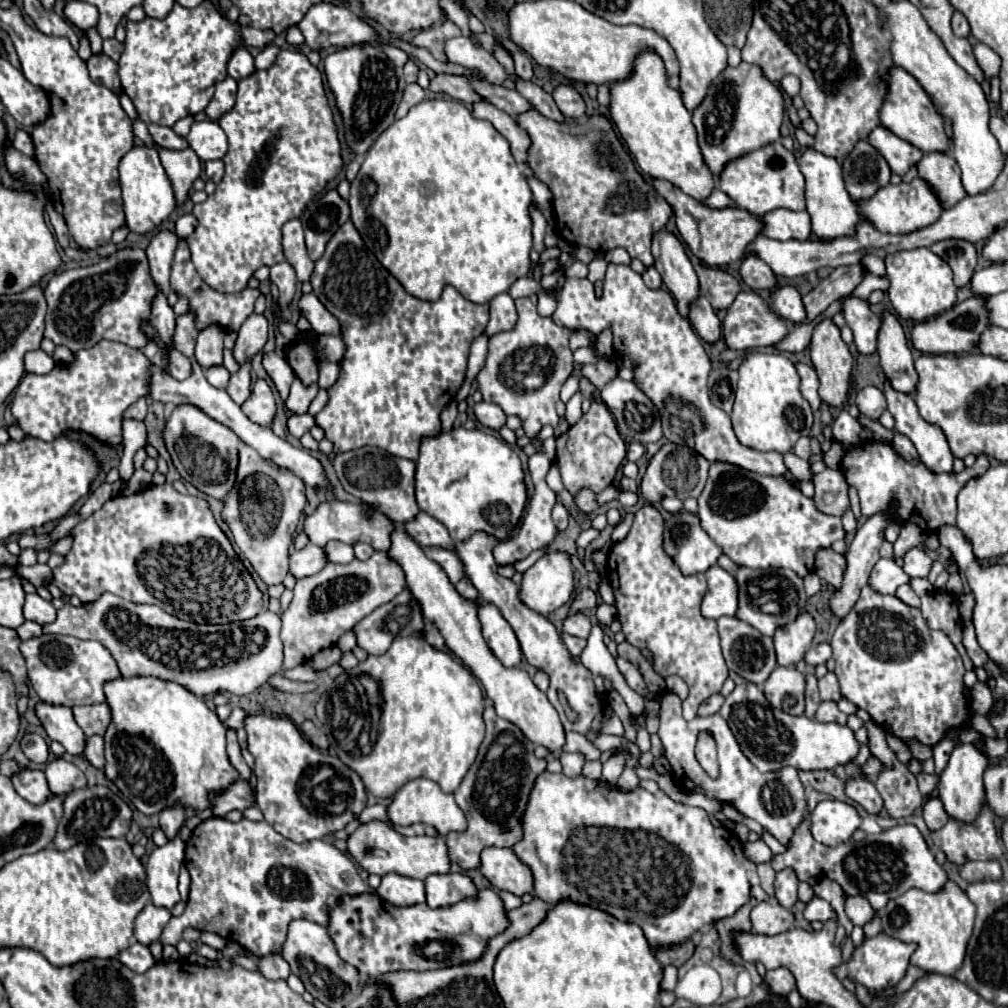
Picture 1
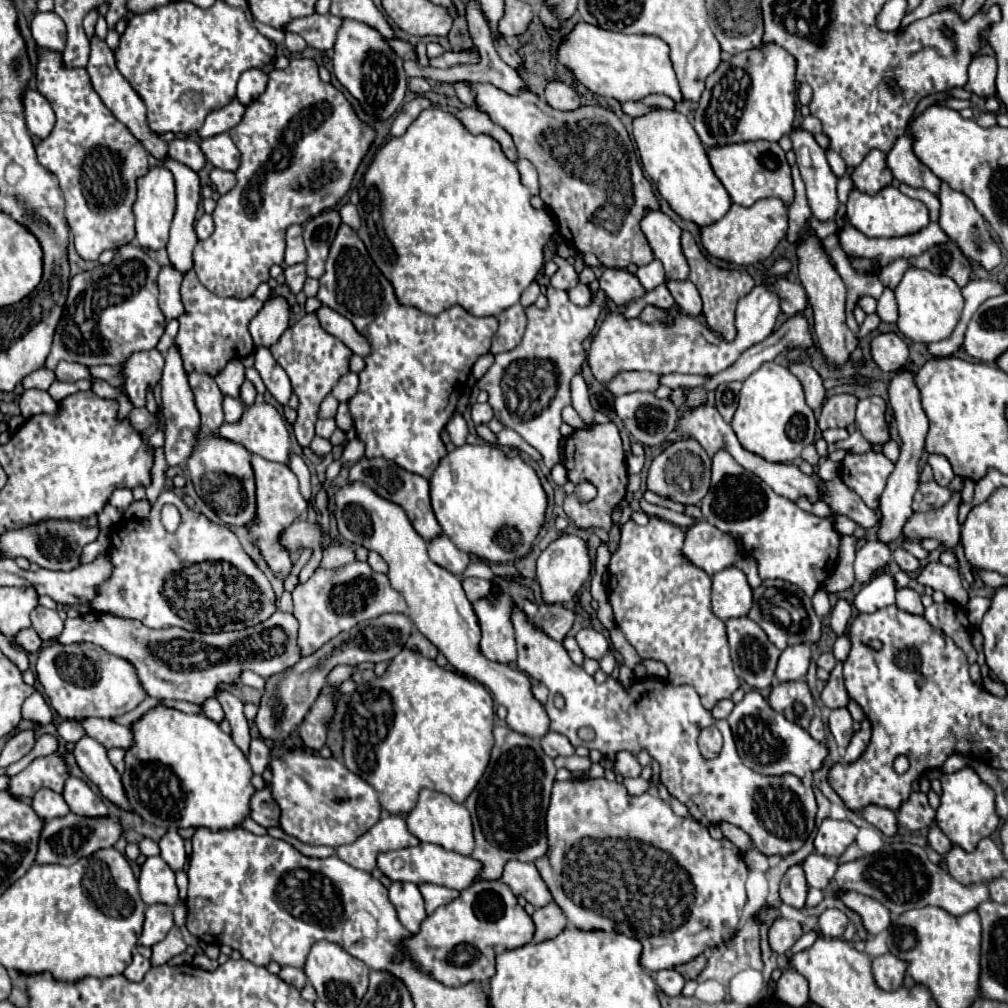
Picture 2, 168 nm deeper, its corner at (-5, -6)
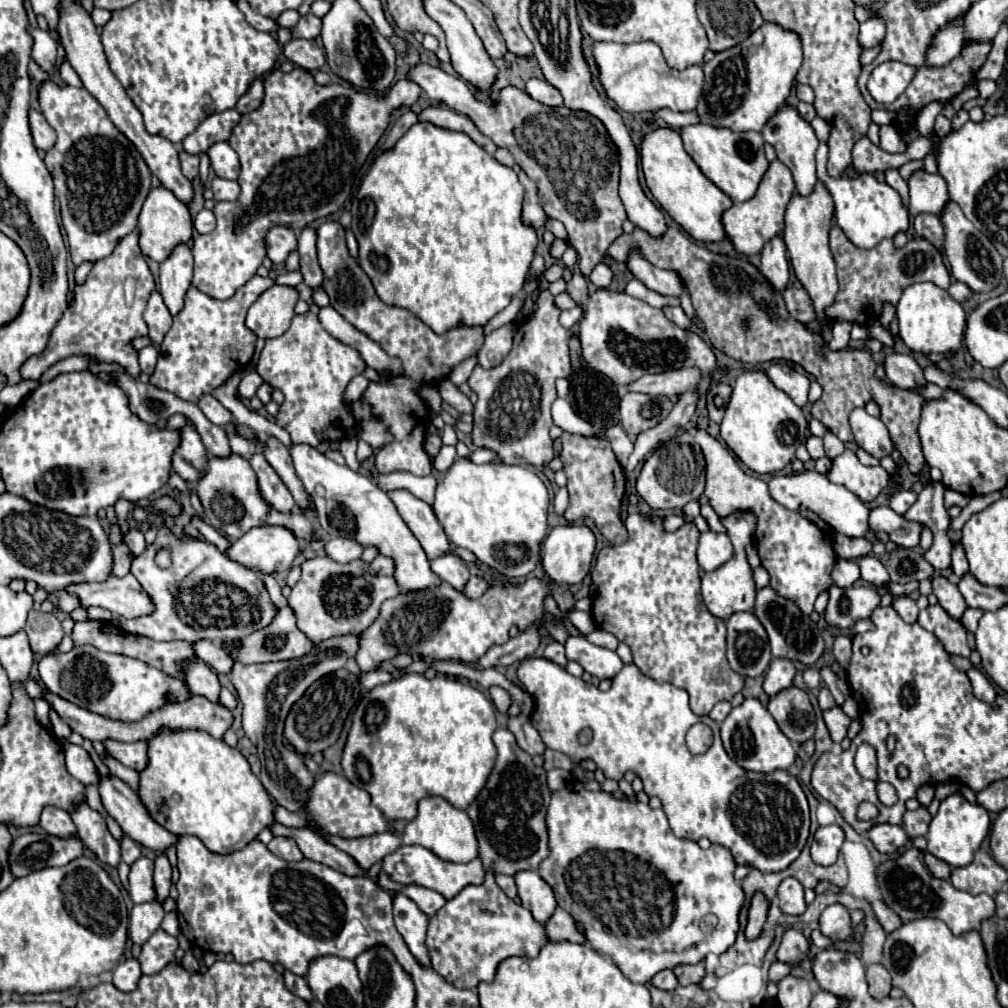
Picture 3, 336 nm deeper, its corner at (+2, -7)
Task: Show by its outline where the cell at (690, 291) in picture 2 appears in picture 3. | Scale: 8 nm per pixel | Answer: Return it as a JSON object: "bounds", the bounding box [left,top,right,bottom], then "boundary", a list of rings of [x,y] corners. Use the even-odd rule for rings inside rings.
{"bounds":[626,254,682,296],"boundary":[[[632,254],[626,264],[632,270],[632,274],[638,280],[642,280],[650,290],[654,290],[662,296],[680,296],[682,282],[680,282],[680,276],[676,272],[656,268],[654,264],[640,258],[638,254]]]}

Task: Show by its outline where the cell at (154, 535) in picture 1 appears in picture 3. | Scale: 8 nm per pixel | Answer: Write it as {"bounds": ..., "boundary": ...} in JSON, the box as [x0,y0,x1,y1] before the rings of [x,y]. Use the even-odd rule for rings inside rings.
{"bounds":[116,524,278,640],"boundary":[[[166,524],[158,528],[156,540],[140,556],[134,556],[132,574],[152,598],[154,612],[130,620],[116,616],[116,620],[120,630],[152,640],[236,640],[266,628],[278,612],[256,572],[230,560],[202,538],[176,536]],[[160,546],[172,548],[170,568],[158,568],[154,562]]]}

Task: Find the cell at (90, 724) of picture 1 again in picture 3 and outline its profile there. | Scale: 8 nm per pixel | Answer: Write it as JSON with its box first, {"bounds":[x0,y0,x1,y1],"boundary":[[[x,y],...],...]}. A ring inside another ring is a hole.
{"bounds":[104,740,146,770],"boundary":[[[104,740],[104,746],[110,756],[114,756],[118,762],[126,764],[128,768],[140,770],[146,764],[146,742],[118,742],[118,740]]]}

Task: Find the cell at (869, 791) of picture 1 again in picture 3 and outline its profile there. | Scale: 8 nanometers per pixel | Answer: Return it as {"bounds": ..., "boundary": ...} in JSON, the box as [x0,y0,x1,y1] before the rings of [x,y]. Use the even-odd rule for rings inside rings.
{"bounds":[868,824,908,854],"boundary":[[[876,824],[868,830],[868,838],[874,842],[874,846],[882,852],[882,854],[890,854],[896,852],[898,848],[902,848],[908,840],[906,832],[902,830],[902,826],[894,826],[894,824]]]}

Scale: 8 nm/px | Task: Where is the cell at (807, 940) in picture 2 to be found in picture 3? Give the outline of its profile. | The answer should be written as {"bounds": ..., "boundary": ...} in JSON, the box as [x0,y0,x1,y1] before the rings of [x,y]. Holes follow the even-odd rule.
{"bounds":[770,962,790,982],"boundary":[[[774,962],[770,966],[770,980],[772,982],[778,982],[780,978],[784,978],[788,974],[790,974],[790,964],[788,962]]]}

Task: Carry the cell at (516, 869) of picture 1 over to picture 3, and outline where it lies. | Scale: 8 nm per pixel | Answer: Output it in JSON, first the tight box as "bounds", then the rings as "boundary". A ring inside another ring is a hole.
{"bounds":[514,870,556,924],"boundary":[[[520,870],[514,874],[514,880],[518,886],[518,896],[522,900],[522,906],[528,908],[534,920],[538,920],[540,924],[548,920],[556,908],[556,898],[552,888],[534,870]]]}

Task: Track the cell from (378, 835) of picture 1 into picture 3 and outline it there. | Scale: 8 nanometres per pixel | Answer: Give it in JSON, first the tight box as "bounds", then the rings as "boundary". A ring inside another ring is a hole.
{"bounds":[382,846,484,900],"boundary":[[[400,846],[396,852],[388,854],[382,860],[382,870],[398,884],[404,884],[404,886],[418,884],[418,886],[440,892],[446,900],[454,898],[468,884],[484,882],[484,868],[478,858],[474,858],[472,862],[466,862],[466,864],[454,864],[454,862],[446,862],[446,860],[438,858],[434,852],[430,852],[422,846]]]}

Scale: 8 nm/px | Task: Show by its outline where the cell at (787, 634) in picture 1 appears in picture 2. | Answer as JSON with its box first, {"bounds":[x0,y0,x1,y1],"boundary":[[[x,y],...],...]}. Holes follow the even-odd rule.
{"bounds":[775,643,811,683],"boundary":[[[799,643],[795,647],[787,647],[777,663],[775,677],[779,683],[785,681],[797,681],[807,675],[807,667],[811,661],[811,649],[805,643]]]}

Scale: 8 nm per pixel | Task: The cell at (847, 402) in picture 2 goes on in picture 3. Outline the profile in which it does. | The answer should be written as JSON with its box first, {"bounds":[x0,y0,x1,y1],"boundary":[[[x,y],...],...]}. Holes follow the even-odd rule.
{"bounds":[608,222,924,472],"boundary":[[[670,222],[668,232],[660,240],[648,236],[646,232],[640,232],[638,228],[632,234],[622,234],[612,244],[612,248],[608,248],[608,254],[618,262],[626,262],[630,252],[634,250],[654,266],[674,270],[682,276],[690,290],[696,316],[704,322],[706,338],[716,350],[722,350],[734,360],[750,364],[784,358],[800,364],[806,372],[814,374],[824,388],[824,394],[818,402],[814,402],[812,416],[820,420],[830,432],[834,432],[842,442],[854,440],[848,424],[850,412],[874,398],[880,404],[882,422],[886,422],[892,442],[900,450],[902,458],[908,462],[912,472],[922,470],[924,456],[916,428],[920,422],[920,408],[924,404],[924,398],[916,392],[890,388],[886,386],[886,382],[876,380],[876,362],[872,360],[872,354],[868,350],[828,350],[826,340],[820,332],[814,332],[788,316],[782,296],[778,292],[772,292],[764,276],[760,276],[758,268],[754,268],[744,258],[712,254],[710,250],[698,246],[690,236],[686,236],[676,222]],[[746,320],[750,322],[748,326],[744,326]]]}

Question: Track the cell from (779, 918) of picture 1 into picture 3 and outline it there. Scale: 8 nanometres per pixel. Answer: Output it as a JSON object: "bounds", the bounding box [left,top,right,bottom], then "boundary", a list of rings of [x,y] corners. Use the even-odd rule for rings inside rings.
{"bounds":[776,928,808,962],"boundary":[[[788,928],[780,940],[776,958],[780,962],[798,962],[798,956],[804,954],[806,950],[808,950],[808,940],[804,938],[804,934],[794,928]]]}

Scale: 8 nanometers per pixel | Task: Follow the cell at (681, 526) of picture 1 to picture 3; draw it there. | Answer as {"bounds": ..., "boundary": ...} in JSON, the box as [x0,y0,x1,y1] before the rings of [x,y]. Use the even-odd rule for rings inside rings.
{"bounds":[698,530,732,572],"boundary":[[[712,530],[700,532],[698,538],[698,564],[702,572],[720,568],[732,558],[732,542],[726,534],[716,534]]]}

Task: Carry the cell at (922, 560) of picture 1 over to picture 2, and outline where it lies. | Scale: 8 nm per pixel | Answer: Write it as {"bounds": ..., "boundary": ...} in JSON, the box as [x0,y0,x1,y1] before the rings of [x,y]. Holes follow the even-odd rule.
{"bounds":[917,563,969,607],"boundary":[[[929,563],[921,569],[917,581],[923,583],[925,587],[943,591],[949,601],[959,603],[961,607],[965,607],[969,601],[969,595],[965,591],[965,587],[961,585],[961,577],[955,567],[947,567],[943,563]]]}

